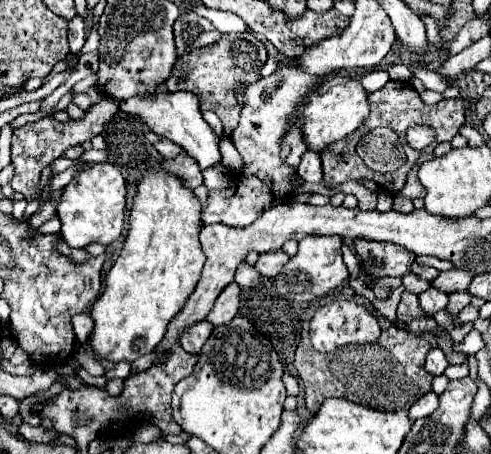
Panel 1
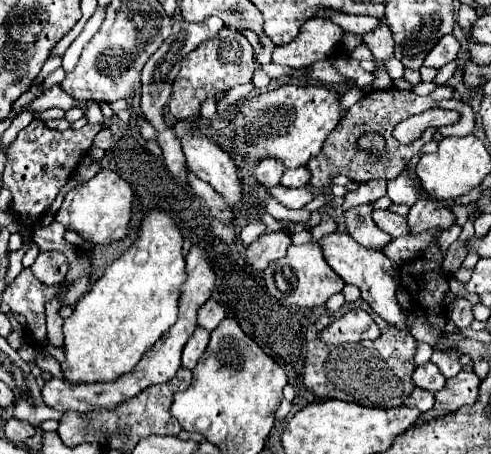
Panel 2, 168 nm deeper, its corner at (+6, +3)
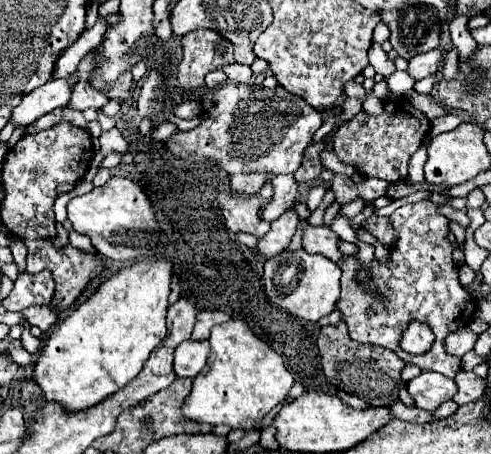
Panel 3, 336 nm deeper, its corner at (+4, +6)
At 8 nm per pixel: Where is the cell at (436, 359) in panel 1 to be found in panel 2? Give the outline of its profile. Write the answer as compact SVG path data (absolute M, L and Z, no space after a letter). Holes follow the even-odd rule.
M432 361L424 363L422 367L416 367L412 379L414 379L414 383L416 383L418 387L428 389L428 391L438 391L438 389L442 389L444 383L446 383L446 379L444 379L444 375L440 373L438 365L434 365Z

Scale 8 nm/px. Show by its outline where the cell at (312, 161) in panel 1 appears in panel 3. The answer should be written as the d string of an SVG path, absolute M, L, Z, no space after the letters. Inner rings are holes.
M292 174L274 176L270 182L274 186L274 196L262 210L262 220L266 222L274 222L276 218L280 218L296 198L296 180Z

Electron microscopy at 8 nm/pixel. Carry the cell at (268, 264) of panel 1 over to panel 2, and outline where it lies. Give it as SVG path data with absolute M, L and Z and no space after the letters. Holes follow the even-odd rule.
M264 233L246 249L246 259L256 271L264 271L272 261L286 255L288 245L288 233Z

